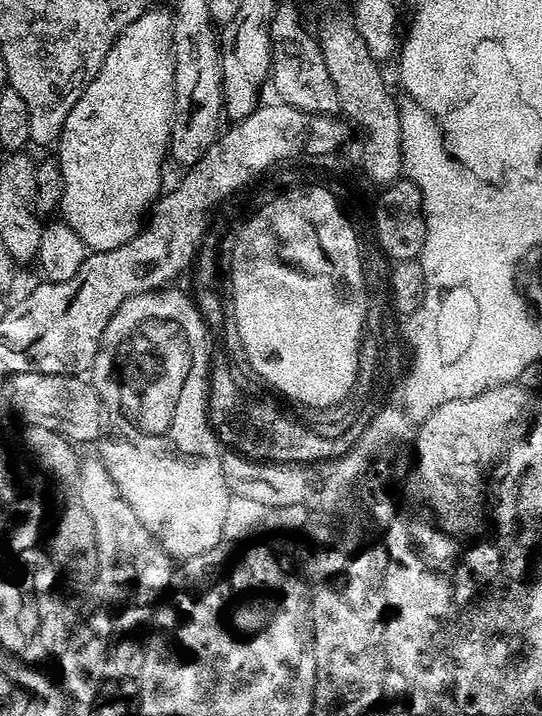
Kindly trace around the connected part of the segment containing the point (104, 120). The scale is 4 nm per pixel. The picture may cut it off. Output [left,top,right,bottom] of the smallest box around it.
[58,6,174,251]

